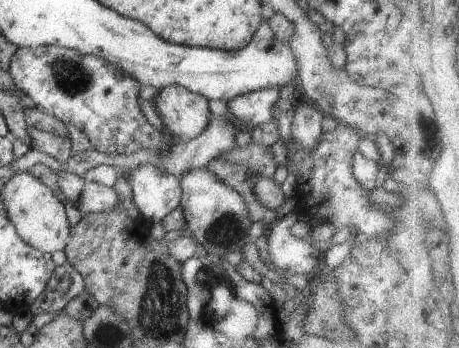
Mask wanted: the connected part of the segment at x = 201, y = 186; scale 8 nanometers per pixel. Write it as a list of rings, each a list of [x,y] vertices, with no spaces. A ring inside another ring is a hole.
[[[206,166],[186,171],[181,177],[181,186],[182,199],[179,206],[186,219],[186,229],[206,249],[206,253],[213,257],[223,256],[231,250],[238,251],[240,245],[250,242],[247,231],[253,223],[251,207],[238,191],[212,177]]]

